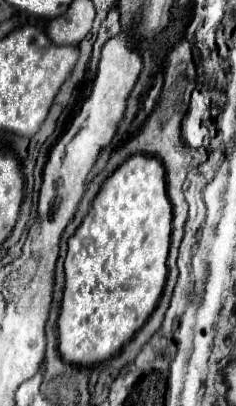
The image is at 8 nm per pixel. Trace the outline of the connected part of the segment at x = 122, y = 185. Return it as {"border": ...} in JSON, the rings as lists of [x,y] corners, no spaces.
{"border":[[[132,155],[104,181],[100,193],[92,201],[92,207],[90,207],[88,215],[84,217],[80,227],[76,229],[74,237],[68,241],[68,255],[66,255],[66,263],[64,263],[64,267],[66,267],[66,287],[64,287],[64,297],[62,297],[60,317],[58,317],[58,351],[60,351],[60,355],[66,363],[88,367],[88,365],[106,361],[112,355],[116,355],[122,349],[122,345],[128,343],[134,337],[134,333],[146,323],[146,319],[154,311],[154,307],[158,303],[158,297],[162,295],[162,289],[164,289],[164,283],[166,283],[166,273],[168,273],[166,259],[168,259],[168,247],[170,247],[170,231],[172,231],[172,205],[170,205],[170,199],[168,199],[168,193],[166,193],[164,167],[156,157]]]}

